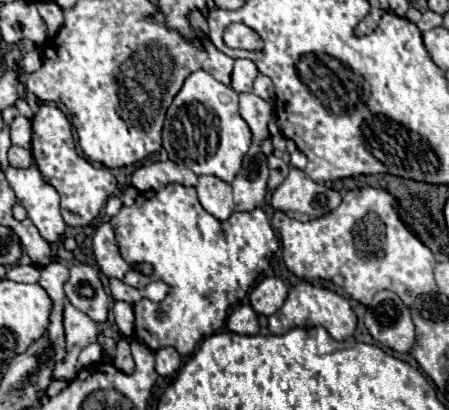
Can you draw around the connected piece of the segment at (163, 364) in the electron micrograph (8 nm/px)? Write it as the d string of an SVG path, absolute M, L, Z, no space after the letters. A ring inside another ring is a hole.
M162 348L160 352L156 352L156 372L164 378L170 378L178 372L182 364L180 354L174 348Z

